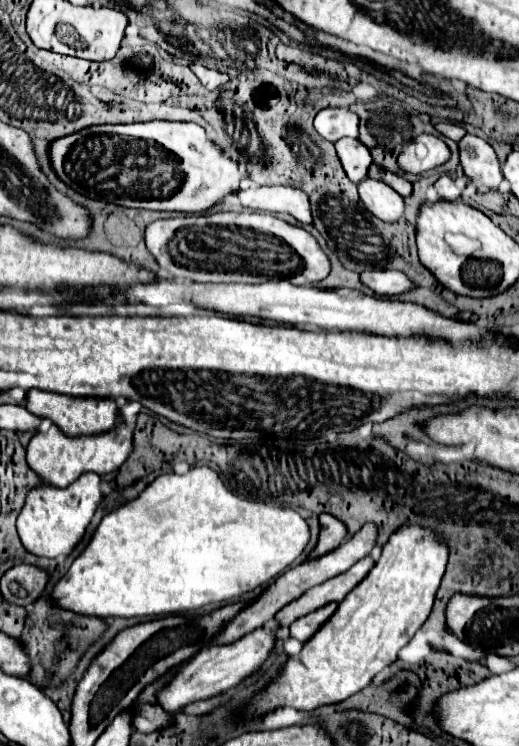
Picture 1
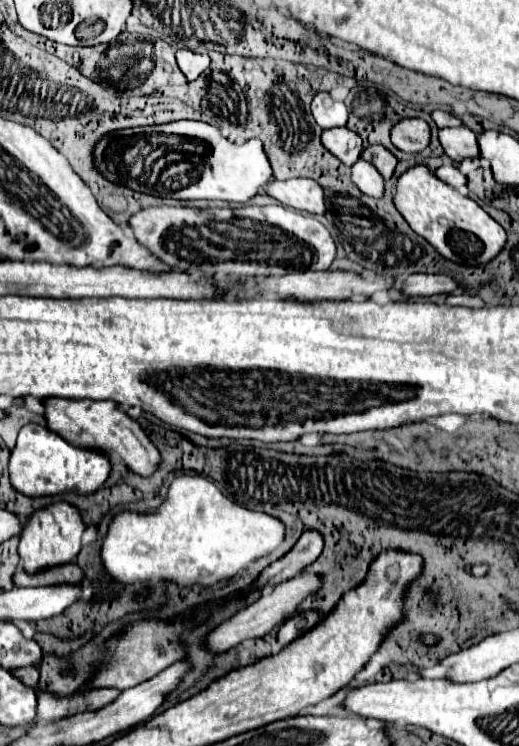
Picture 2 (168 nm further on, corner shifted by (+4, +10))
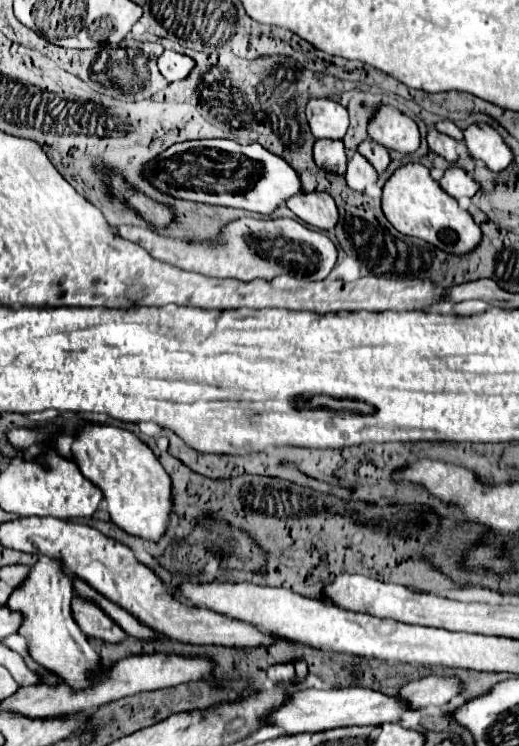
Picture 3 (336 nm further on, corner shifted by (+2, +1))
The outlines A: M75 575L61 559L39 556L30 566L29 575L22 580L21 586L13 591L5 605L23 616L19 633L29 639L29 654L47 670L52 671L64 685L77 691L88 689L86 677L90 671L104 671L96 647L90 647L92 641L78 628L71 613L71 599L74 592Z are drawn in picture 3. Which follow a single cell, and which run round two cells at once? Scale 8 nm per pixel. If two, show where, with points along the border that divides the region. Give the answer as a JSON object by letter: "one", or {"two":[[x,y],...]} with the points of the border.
{"A":"one"}

